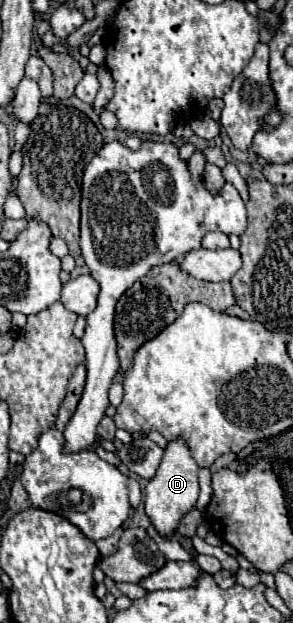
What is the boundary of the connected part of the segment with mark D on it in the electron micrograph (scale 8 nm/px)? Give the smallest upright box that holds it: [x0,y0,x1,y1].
[146,438,198,534]

